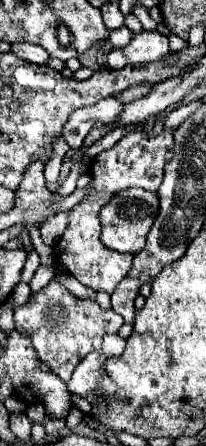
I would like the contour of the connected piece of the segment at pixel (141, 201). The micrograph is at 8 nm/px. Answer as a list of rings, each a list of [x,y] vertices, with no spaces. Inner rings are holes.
[[[128,188],[112,196],[112,200],[100,210],[102,222],[102,244],[116,252],[136,254],[146,246],[146,234],[158,216],[158,196],[142,188]]]

